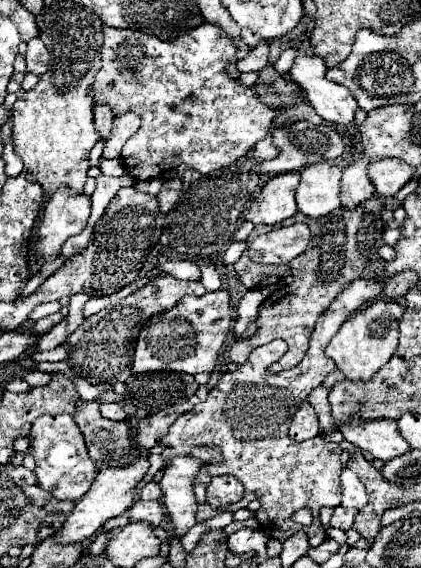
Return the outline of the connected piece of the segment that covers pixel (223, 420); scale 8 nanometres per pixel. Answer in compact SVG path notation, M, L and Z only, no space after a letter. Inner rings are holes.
M357 279L353 283L347 283L345 289L337 295L337 299L333 299L327 311L323 311L323 315L317 319L309 341L309 349L297 367L275 375L265 375L267 367L273 361L271 353L267 353L267 345L261 345L251 353L247 363L239 365L237 371L223 373L219 383L209 391L209 397L203 403L183 413L169 427L169 433L159 443L163 447L161 457L165 459L165 465L169 465L171 459L179 455L191 455L191 449L195 445L219 449L223 455L219 463L203 463L193 483L193 493L197 495L199 505L197 523L217 515L217 509L205 505L205 489L209 485L207 481L217 475L233 475L245 485L245 497L237 503L237 509L247 507L247 503L253 501L253 495L261 495L261 509L269 517L269 523L263 523L263 529L269 533L269 537L285 541L293 533L305 531L313 547L325 541L327 535L325 527L319 521L319 511L323 507L335 507L341 503L339 475L343 471L340 461L342 449L337 443L328 442L320 435L309 439L308 445L303 445L291 441L287 431L297 407L307 399L307 395L315 387L319 387L325 381L329 371L335 369L333 359L325 355L325 345L331 341L331 337L339 331L339 327L349 319L353 311L363 307L367 301L379 297L383 289L383 281ZM297 509L309 509L313 515L313 523L293 523L291 517ZM271 531L277 533L271 535Z

